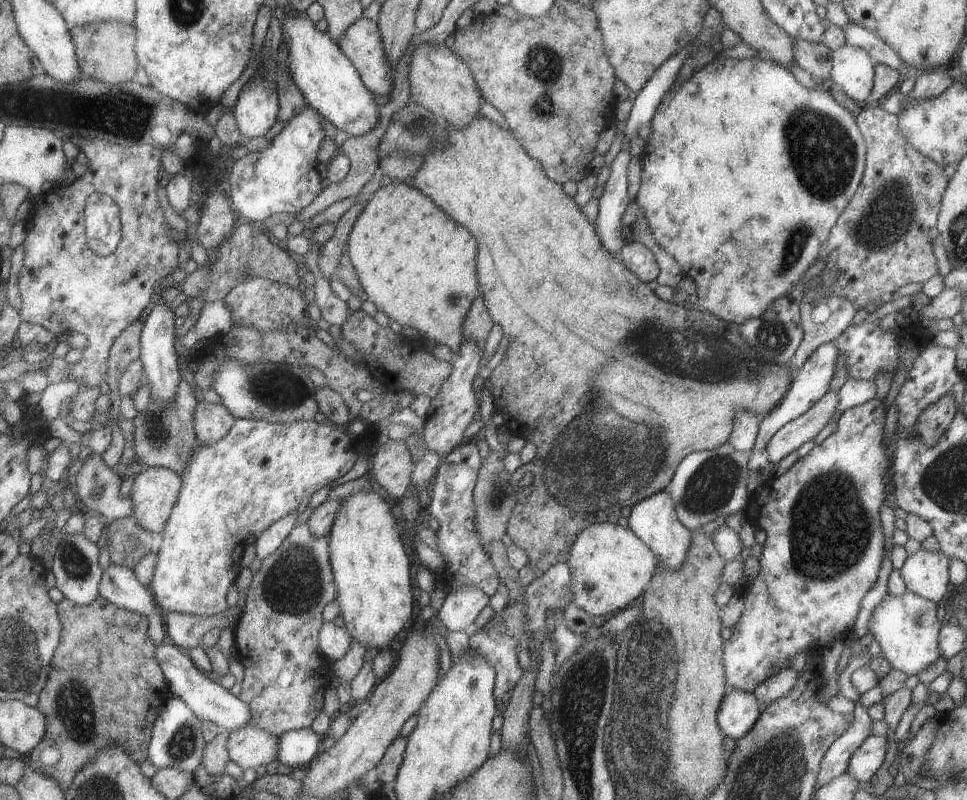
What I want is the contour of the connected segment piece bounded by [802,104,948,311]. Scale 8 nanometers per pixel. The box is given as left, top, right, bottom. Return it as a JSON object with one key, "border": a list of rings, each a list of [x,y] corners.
{"border":[[[867,104],[862,106],[862,110],[854,119],[866,144],[864,171],[859,186],[831,225],[827,238],[819,247],[817,258],[825,262],[824,270],[820,274],[835,271],[836,275],[829,284],[809,285],[802,294],[802,300],[812,303],[825,297],[839,297],[850,300],[857,311],[867,302],[880,307],[888,301],[888,296],[894,294],[904,284],[915,282],[919,284],[938,274],[931,248],[939,239],[936,220],[948,178],[943,173],[941,165],[917,152],[904,139],[896,115],[888,113],[881,107]]]}

